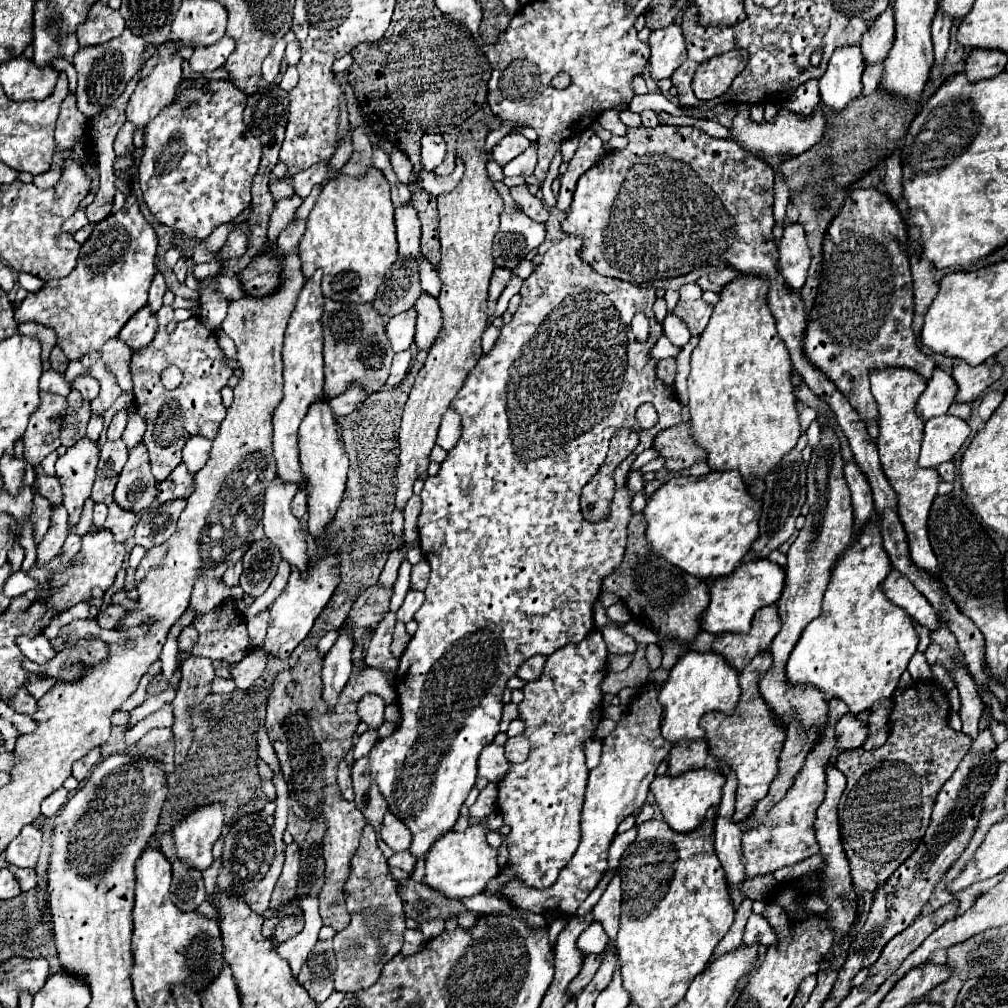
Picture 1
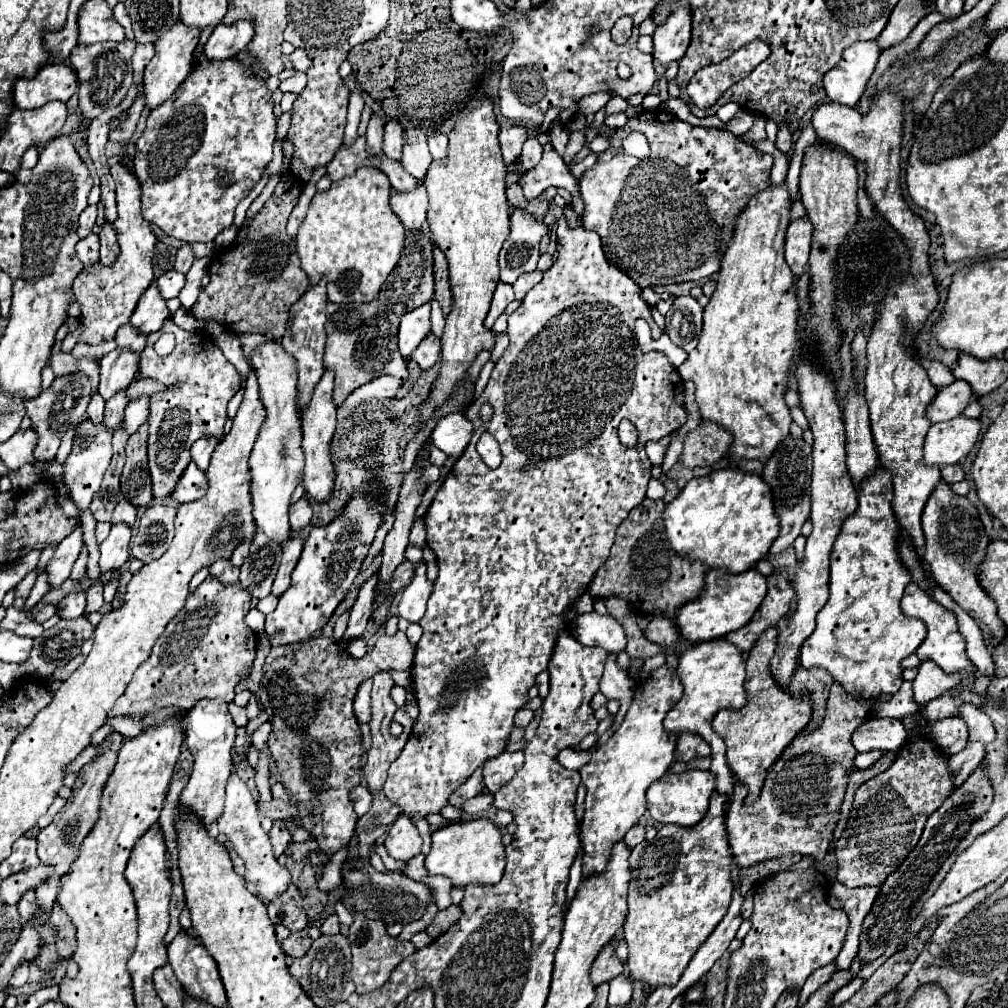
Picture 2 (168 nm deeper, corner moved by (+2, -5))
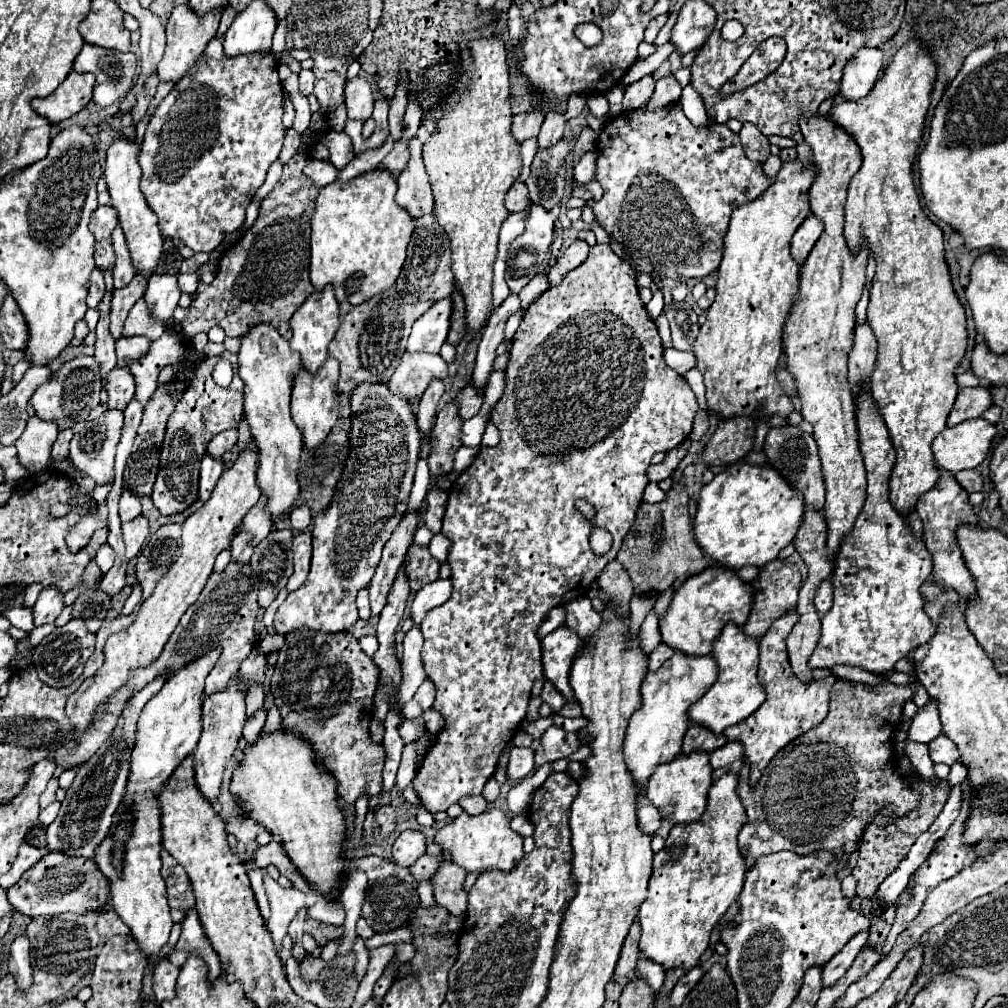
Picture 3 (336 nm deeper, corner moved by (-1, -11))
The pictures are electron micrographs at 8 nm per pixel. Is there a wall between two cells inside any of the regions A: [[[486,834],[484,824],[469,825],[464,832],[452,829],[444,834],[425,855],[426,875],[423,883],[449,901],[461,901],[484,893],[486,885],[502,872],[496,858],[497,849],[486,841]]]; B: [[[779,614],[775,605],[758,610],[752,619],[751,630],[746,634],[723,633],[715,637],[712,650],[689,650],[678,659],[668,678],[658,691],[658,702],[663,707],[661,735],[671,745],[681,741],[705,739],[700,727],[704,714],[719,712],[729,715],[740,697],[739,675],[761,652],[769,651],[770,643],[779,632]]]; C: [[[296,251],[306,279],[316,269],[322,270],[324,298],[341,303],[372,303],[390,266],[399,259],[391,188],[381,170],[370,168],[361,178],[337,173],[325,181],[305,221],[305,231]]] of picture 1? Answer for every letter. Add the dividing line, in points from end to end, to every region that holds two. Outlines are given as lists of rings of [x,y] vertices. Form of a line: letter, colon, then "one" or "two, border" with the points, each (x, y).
A: one
B: two, border (711, 651), (718, 653), (739, 674)
C: one

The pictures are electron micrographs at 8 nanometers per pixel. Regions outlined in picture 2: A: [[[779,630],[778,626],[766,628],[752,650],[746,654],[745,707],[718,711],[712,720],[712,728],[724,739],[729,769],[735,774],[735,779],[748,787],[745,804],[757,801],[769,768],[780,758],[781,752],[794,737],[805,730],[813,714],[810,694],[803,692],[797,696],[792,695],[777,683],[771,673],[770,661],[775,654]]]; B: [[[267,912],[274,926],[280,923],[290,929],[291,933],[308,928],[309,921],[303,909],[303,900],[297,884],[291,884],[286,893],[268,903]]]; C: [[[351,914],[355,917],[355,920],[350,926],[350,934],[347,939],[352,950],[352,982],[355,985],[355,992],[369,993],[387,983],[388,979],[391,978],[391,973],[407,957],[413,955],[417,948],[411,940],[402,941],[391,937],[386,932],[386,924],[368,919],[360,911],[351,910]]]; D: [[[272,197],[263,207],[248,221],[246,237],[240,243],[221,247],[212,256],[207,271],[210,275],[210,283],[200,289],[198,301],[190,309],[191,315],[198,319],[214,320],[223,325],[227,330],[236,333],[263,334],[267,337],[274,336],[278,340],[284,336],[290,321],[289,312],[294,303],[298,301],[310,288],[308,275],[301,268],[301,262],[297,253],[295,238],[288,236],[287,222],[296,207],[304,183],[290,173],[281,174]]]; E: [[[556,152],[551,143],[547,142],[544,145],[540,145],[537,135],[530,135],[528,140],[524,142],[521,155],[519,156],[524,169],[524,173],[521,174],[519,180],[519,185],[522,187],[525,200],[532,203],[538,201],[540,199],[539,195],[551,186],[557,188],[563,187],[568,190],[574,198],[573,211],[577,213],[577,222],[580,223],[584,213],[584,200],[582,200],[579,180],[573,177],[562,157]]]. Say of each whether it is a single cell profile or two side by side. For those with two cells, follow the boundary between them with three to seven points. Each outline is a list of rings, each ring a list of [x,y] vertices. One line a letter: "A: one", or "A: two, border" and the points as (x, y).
A: one
B: one
C: one
D: one
E: two, border (543, 145), (539, 161), (524, 172)

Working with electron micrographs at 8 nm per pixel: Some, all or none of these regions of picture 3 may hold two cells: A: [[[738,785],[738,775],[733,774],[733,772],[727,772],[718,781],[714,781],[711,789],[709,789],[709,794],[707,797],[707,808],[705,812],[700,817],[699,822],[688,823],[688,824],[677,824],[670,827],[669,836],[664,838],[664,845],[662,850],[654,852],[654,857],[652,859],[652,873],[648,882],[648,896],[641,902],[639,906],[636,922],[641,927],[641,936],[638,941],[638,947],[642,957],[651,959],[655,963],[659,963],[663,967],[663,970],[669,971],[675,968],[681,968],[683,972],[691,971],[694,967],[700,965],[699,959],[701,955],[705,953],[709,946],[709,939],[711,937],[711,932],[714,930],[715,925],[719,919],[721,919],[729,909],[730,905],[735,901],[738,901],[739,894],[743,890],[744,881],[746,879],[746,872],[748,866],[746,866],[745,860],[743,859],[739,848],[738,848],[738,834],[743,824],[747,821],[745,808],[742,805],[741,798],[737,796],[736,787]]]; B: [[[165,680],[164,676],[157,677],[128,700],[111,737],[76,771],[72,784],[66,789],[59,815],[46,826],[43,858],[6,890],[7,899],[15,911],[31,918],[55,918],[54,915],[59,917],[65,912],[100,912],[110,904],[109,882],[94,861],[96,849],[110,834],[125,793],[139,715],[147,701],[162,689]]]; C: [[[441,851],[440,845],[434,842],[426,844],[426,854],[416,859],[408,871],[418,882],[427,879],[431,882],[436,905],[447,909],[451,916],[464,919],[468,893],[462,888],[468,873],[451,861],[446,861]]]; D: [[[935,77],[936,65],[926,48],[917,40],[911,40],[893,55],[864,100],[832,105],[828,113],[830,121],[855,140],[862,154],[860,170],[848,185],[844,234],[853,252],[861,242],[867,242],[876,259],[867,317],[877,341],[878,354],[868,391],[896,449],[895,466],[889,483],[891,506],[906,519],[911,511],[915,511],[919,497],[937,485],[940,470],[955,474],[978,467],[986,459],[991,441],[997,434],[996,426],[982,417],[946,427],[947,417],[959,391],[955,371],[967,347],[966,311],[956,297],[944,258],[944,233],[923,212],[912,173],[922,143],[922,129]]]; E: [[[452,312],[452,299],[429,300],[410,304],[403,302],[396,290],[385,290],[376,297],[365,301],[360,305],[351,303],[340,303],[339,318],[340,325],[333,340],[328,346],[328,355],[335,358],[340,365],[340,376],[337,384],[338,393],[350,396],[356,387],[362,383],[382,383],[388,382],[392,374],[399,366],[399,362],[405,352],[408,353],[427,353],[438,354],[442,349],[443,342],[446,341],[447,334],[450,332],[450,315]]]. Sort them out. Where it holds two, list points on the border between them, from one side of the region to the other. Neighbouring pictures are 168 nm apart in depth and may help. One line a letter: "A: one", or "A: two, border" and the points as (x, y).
A: one
B: two, border (45, 853), (48, 851), (58, 851), (69, 856), (83, 856), (93, 860)
C: two, border (426, 854), (430, 854), (437, 860), (435, 871), (428, 879)
D: two, border (946, 428), (931, 442), (930, 446), (934, 462), (939, 470)
E: two, border (434, 300), (414, 321), (407, 337), (406, 351)

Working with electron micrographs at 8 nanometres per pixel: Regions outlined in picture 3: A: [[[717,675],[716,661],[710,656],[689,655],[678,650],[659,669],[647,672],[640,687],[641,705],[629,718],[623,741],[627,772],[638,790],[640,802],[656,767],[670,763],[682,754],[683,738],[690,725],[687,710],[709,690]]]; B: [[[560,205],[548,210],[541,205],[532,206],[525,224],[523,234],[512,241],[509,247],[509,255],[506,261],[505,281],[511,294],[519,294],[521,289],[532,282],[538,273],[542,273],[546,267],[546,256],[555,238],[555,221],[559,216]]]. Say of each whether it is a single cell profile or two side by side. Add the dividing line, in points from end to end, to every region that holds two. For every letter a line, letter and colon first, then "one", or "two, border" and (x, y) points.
A: one
B: one

